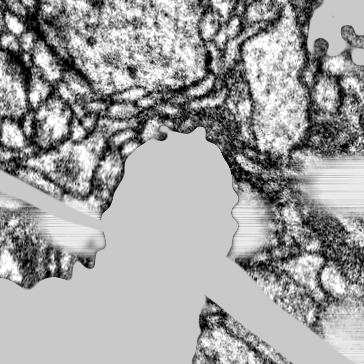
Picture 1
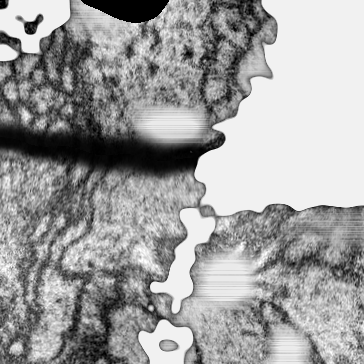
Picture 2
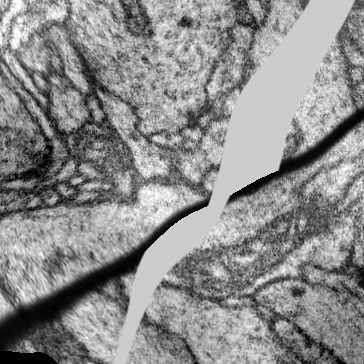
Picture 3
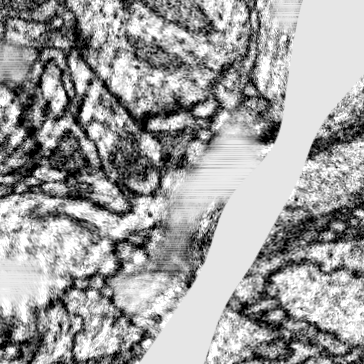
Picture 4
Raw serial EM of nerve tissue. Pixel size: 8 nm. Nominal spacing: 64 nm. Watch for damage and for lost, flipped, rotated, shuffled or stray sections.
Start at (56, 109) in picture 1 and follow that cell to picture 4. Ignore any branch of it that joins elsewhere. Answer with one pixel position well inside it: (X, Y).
(51, 82)

